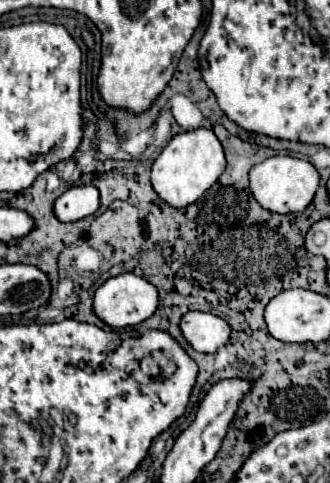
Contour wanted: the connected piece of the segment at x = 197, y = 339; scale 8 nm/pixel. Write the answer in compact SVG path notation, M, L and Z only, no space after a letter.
M206 312L184 314L180 328L196 352L216 352L228 342L232 332L224 318Z

